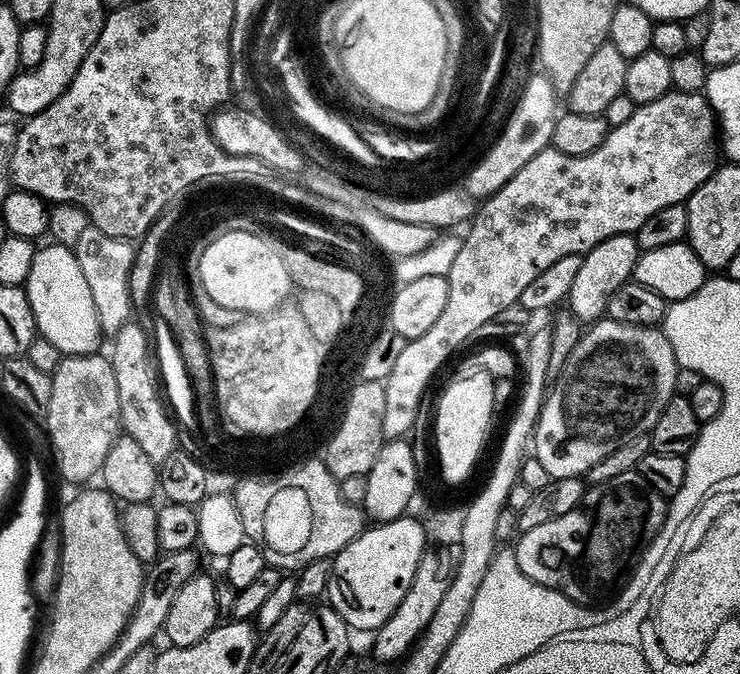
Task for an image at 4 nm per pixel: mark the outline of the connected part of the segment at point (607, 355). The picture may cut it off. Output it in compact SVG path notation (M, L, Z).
M601 318L581 331L578 346L570 350L566 366L555 377L550 391L544 397L544 405L536 423L534 454L542 466L546 466L549 478L583 477L606 454L618 450L626 442L651 433L654 422L666 410L676 395L675 376L678 369L676 355L659 327L626 326L626 322L614 322Z

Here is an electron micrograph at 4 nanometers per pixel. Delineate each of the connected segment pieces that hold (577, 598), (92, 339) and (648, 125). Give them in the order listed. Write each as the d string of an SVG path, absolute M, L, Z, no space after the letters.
M639 471L618 474L618 478L610 478L589 487L582 502L574 510L570 510L570 514L562 514L562 518L550 518L550 522L542 522L542 526L534 526L534 530L520 532L514 544L516 561L526 578L560 592L575 604L599 605L600 594L624 566L639 564L645 550L652 547L658 530L668 517L668 506L666 497L658 494L658 490L654 490L654 486L650 486L650 482L646 482Z
M48 242L45 248L37 247L34 266L30 266L26 291L36 319L37 333L54 342L60 353L64 356L86 356L99 349L96 347L100 344L102 333L98 322L98 310L94 310L94 297L90 295L90 286L87 285L86 278L82 274L82 266L78 266L75 251L69 245Z
M673 90L662 94L662 98L654 98L654 102L639 105L634 110L634 114L630 114L630 119L627 122L622 122L622 126L611 129L607 138L602 142L602 146L598 146L598 150L594 150L590 154L567 156L551 146L534 154L534 158L530 158L530 162L526 162L526 166L522 166L522 170L518 170L518 174L514 174L514 178L510 178L510 182L503 184L497 192L492 193L477 207L467 225L468 233L463 233L462 250L458 250L458 254L454 257L454 266L450 266L448 271L448 293L442 315L438 317L438 322L434 322L434 326L430 326L430 330L426 330L426 334L408 341L406 350L402 350L402 355L395 362L394 370L382 381L386 390L386 411L382 413L382 430L385 437L388 440L399 440L409 435L407 432L415 426L416 419L420 416L420 403L424 400L424 391L427 390L428 383L435 378L436 371L464 343L469 343L472 340L474 330L493 323L502 314L502 310L506 310L512 304L519 304L522 290L526 290L526 286L530 286L530 282L534 282L534 278L538 278L538 274L545 272L549 266L554 266L554 262L566 258L566 254L583 254L589 252L594 246L598 246L598 242L606 242L606 238L614 238L618 234L634 234L640 229L642 222L646 222L646 218L650 218L650 214L655 214L656 211L663 210L666 206L684 204L690 198L690 194L694 194L694 190L698 190L698 186L702 186L702 182L706 182L710 178L710 174L716 172L718 167L716 152L718 156L718 121L707 96L703 92Z

